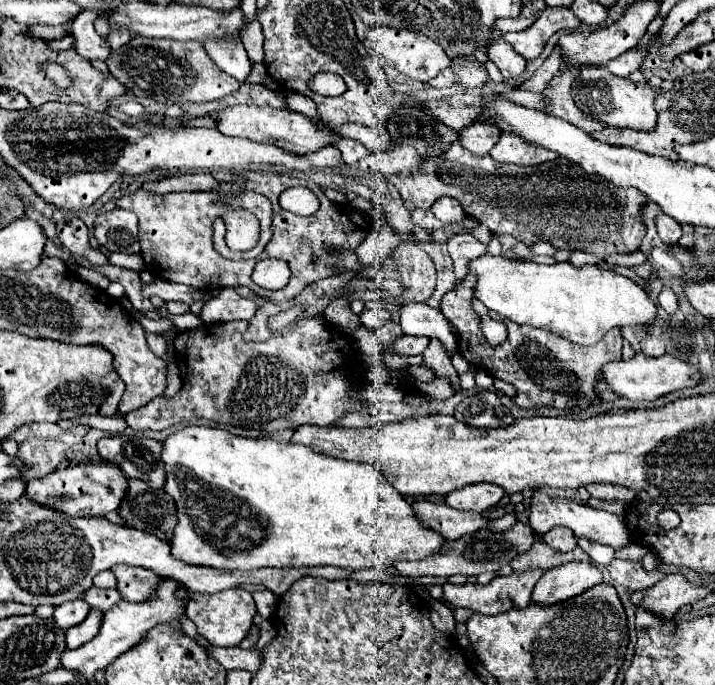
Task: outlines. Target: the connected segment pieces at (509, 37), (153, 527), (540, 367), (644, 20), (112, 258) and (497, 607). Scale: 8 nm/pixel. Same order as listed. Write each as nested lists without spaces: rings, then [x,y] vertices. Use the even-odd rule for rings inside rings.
[[[547,7],[531,27],[519,33],[505,33],[503,37],[523,59],[535,59],[553,33],[575,31],[579,25],[581,21],[571,9]]]
[[[129,479],[129,491],[119,507],[121,517],[135,529],[145,533],[157,533],[161,537],[175,529],[175,503],[159,489],[157,493],[143,481]]]
[[[469,275],[459,287],[455,287],[453,291],[445,293],[441,299],[441,313],[453,323],[453,327],[457,329],[457,351],[477,369],[483,369],[485,373],[489,373],[491,377],[497,377],[501,381],[505,379],[515,379],[513,387],[517,391],[515,395],[515,403],[521,405],[521,395],[529,393],[529,387],[539,387],[543,383],[543,375],[547,373],[561,373],[559,377],[563,379],[563,383],[597,383],[603,377],[603,365],[609,361],[619,361],[621,359],[621,345],[623,345],[623,337],[619,329],[611,329],[605,339],[601,339],[595,345],[583,347],[583,345],[575,345],[569,339],[563,339],[559,335],[553,335],[551,331],[545,329],[537,329],[531,325],[517,325],[513,321],[505,321],[509,329],[509,337],[507,341],[503,341],[501,345],[491,347],[487,343],[487,339],[481,333],[479,327],[479,315],[475,313],[475,309],[471,307],[471,297],[473,297],[473,287],[475,287],[477,279],[475,275]]]
[[[637,1],[631,9],[625,11],[625,15],[615,21],[611,27],[603,29],[603,31],[589,31],[589,33],[569,33],[569,35],[561,35],[557,41],[557,47],[561,49],[561,57],[563,63],[567,67],[573,65],[605,65],[609,59],[625,53],[627,49],[637,47],[637,43],[641,41],[641,37],[647,33],[649,23],[655,19],[657,15],[657,7],[659,3],[651,3],[651,1]]]
[[[107,253],[107,261],[111,265],[117,265],[117,267],[122,267],[123,269],[131,269],[131,271],[137,271],[137,273],[145,267],[140,254]]]
[[[529,569],[525,573],[511,573],[507,577],[495,577],[491,579],[487,585],[479,585],[479,583],[463,583],[463,585],[453,585],[453,583],[445,583],[443,585],[443,601],[457,609],[457,607],[467,607],[473,609],[477,613],[483,615],[499,615],[505,613],[509,609],[521,609],[527,607],[531,603],[531,591],[535,587],[535,583],[539,581],[539,577],[543,575],[541,569]]]

